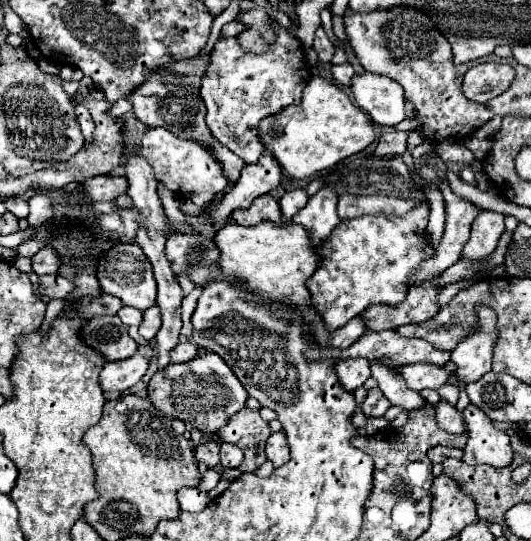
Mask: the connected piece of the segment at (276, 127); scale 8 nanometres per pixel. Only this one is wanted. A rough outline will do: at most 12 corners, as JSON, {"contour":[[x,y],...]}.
{"contour":[[310,81],[300,105],[266,117],[266,149],[306,179],[366,149],[370,117]]}

